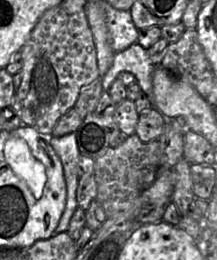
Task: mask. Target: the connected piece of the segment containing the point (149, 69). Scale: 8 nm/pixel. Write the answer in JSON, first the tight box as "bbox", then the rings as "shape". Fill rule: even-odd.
{"bbox":[100,42,155,104],"shape":[[[136,42],[127,49],[115,53],[111,67],[100,79],[103,91],[109,89],[120,72],[129,72],[135,76],[136,83],[153,104],[154,68],[155,65],[151,62],[147,50]]]}

